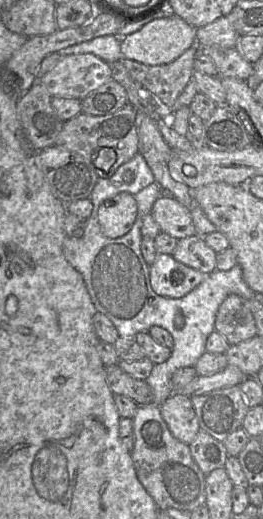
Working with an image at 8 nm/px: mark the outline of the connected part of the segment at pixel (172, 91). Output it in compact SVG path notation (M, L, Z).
M192 46L168 64L150 66L124 58L123 65L147 94L156 97L166 108L172 108L192 79L195 53L196 48Z

